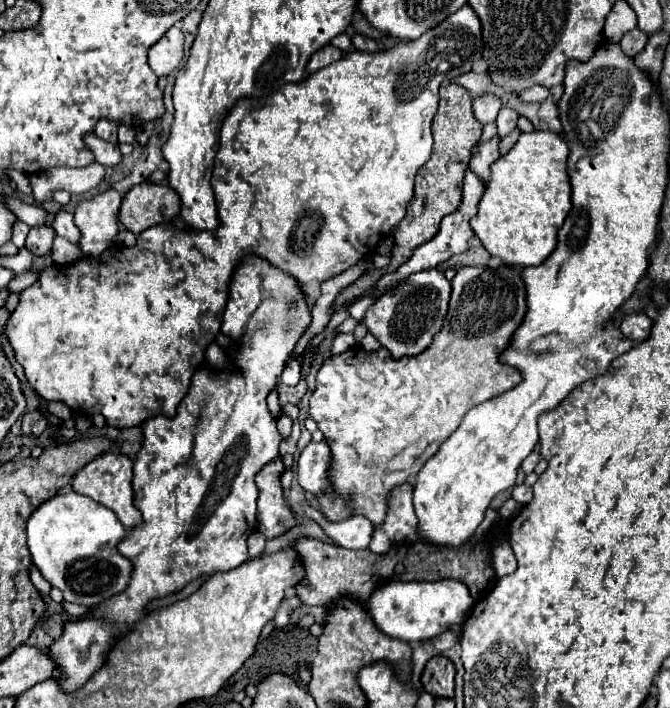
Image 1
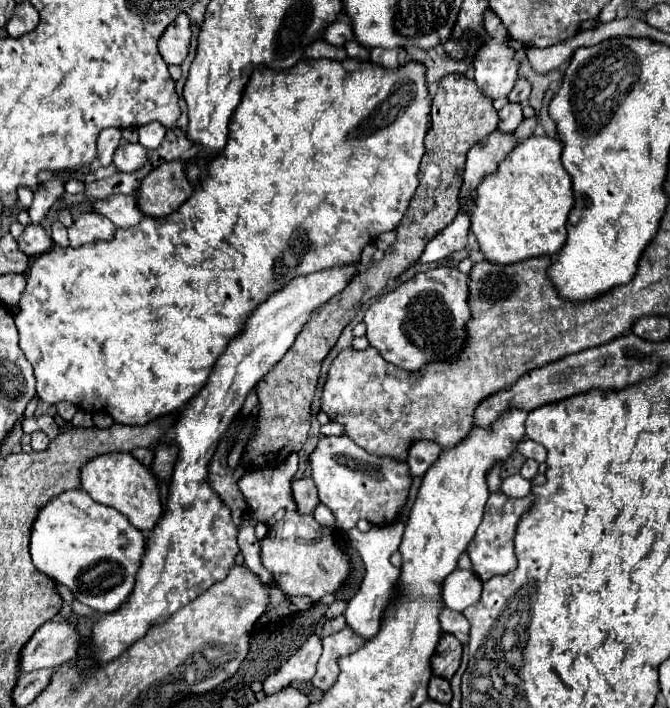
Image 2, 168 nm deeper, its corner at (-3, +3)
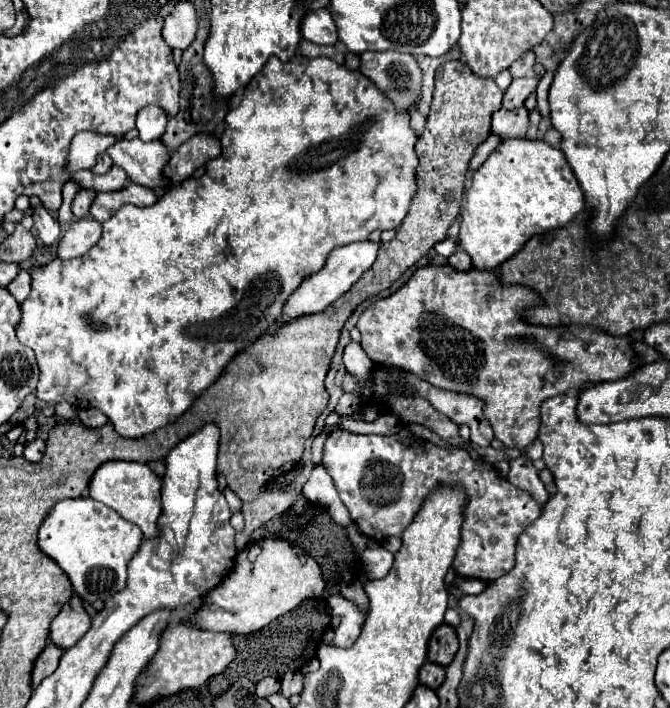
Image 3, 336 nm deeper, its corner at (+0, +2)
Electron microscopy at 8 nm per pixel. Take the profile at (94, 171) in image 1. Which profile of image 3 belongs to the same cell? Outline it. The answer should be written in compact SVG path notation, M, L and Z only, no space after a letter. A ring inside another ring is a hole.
M42 204L34 206L32 210L34 210L34 214L32 214L32 218L34 218L34 234L46 246L52 246L60 238L60 232L62 232L60 226L58 226L58 222L52 218L52 214Z

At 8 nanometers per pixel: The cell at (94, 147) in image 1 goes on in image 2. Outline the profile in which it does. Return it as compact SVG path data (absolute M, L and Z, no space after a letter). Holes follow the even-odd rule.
M127 143L125 147L119 145L119 149L115 151L115 157L113 157L115 167L123 173L135 173L147 161L149 161L149 151L141 143Z

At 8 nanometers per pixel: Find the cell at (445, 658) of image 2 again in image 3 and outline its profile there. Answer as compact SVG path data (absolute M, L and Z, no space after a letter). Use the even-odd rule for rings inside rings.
M448 624L438 626L428 644L428 662L436 662L438 666L446 668L456 656L456 652L458 652L456 630Z

